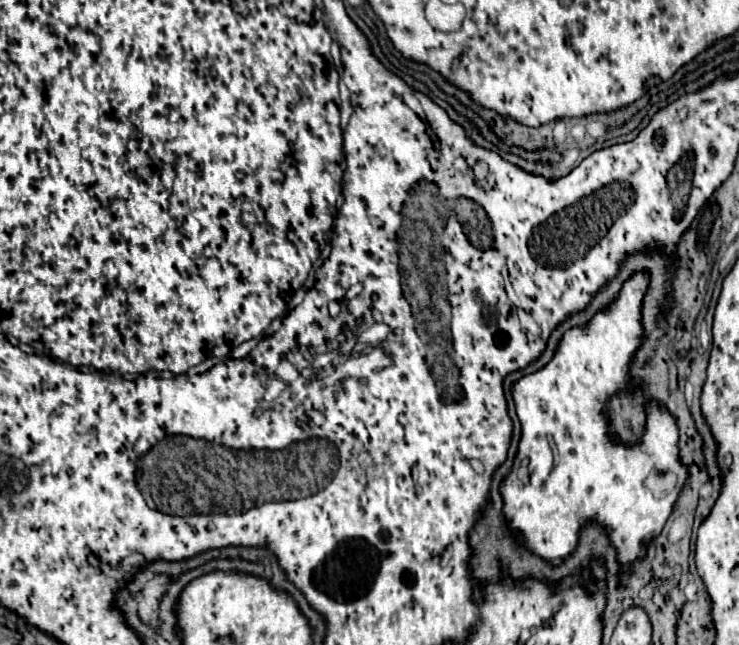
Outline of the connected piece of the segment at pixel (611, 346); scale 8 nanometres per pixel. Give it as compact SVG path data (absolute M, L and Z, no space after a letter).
M637 272L629 282L625 282L619 300L609 306L609 310L599 312L587 328L571 328L565 332L553 360L543 370L523 376L513 386L513 400L523 428L515 462L529 462L529 482L523 484L515 470L505 478L501 484L501 496L505 500L503 514L509 520L513 532L519 534L521 542L525 542L545 560L551 560L551 564L559 564L563 556L571 554L577 546L581 524L585 520L595 520L607 526L611 542L617 548L619 562L627 572L627 564L643 554L645 544L661 532L687 480L687 468L679 462L679 434L675 420L669 412L661 410L657 402L647 406L647 432L641 444L627 448L621 444L611 444L607 438L607 422L603 416L605 402L611 394L619 392L627 384L627 366L631 354L639 346L641 300L647 284L647 272Z

